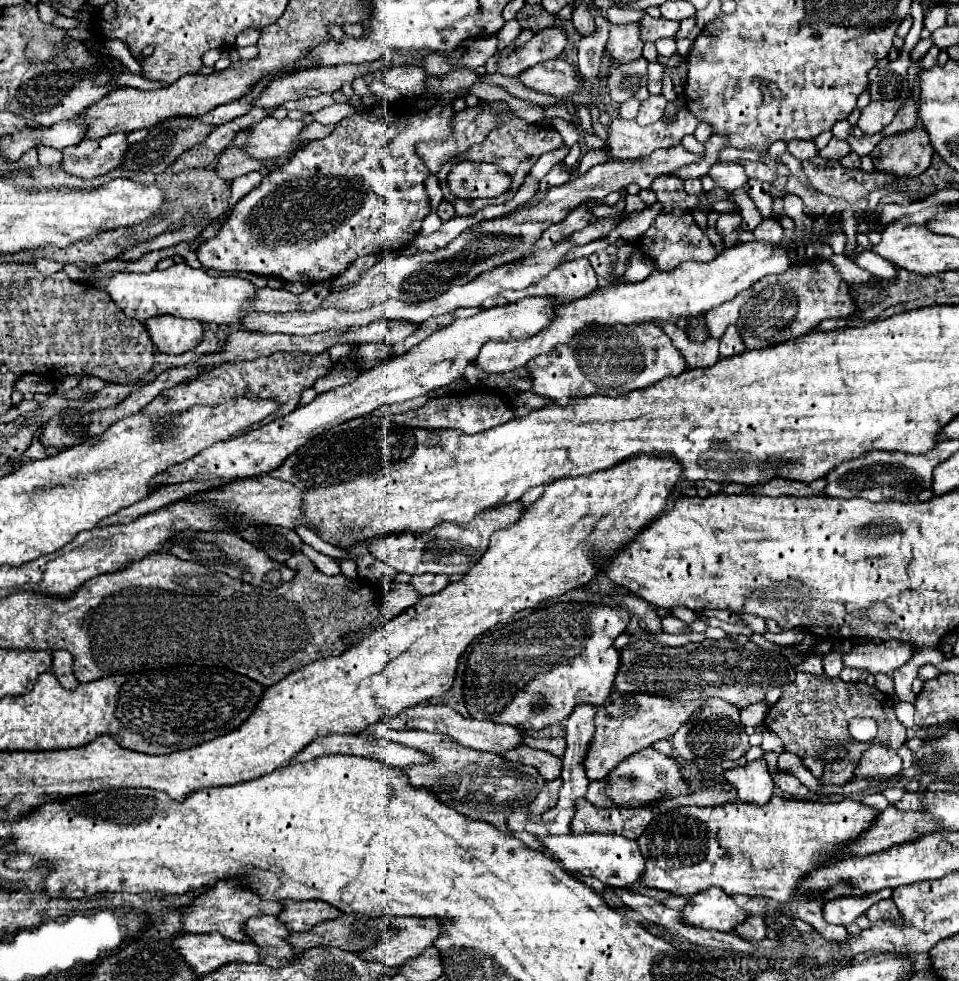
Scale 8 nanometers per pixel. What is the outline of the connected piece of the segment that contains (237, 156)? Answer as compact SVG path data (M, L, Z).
M231 145L227 147L221 157L219 157L219 165L217 165L217 173L219 177L223 177L225 181L233 181L241 175L247 175L251 171L261 171L265 165L259 159L253 159L251 155L245 153L243 147Z

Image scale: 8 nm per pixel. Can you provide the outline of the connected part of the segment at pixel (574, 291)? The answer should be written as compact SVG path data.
M581 257L575 261L563 263L559 271L551 271L547 279L541 279L529 289L523 289L523 291L507 289L507 291L501 291L501 295L509 303L515 303L527 296L551 296L557 303L565 303L565 301L573 301L589 295L595 287L597 287L597 273L593 271L589 259Z

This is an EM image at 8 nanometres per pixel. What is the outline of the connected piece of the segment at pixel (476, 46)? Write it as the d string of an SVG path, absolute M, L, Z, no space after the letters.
M481 37L481 39L473 39L467 43L467 55L461 59L461 63L465 67L477 69L481 65L487 63L487 59L497 51L497 37Z

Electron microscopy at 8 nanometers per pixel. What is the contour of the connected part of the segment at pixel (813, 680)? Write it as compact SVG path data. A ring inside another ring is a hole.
M797 673L797 679L793 683L787 683L781 687L781 699L769 709L767 713L767 729L773 731L781 741L785 751L791 751L799 757L821 757L823 751L827 751L827 747L843 747L847 751L847 755L843 759L831 759L825 763L823 767L823 775L819 777L819 783L823 785L845 785L855 777L855 767L859 763L864 751L870 746L879 743L879 745L887 745L889 749L899 749L905 743L905 733L907 729L897 721L895 711L893 711L893 699L887 697L885 693L881 693L877 687L869 687L865 681L857 681L857 683L845 683L841 677L817 677L811 673ZM853 717L873 717L879 731L877 737L871 742L862 743L856 741L849 733L849 721Z

